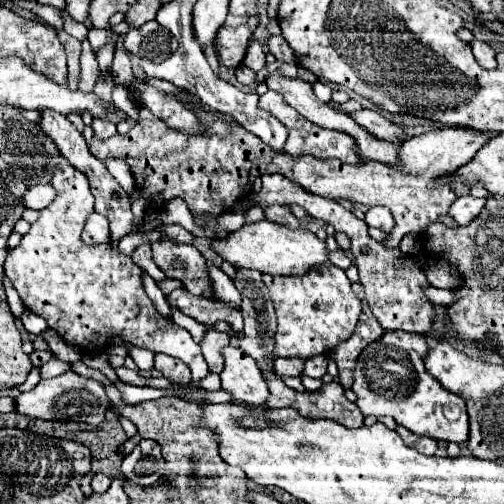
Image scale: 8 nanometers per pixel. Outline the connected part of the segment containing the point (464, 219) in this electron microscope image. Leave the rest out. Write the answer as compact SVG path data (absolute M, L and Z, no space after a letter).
M465 195L455 199L455 203L449 207L449 215L457 225L469 225L469 221L481 213L483 205L485 199L475 199L471 195Z

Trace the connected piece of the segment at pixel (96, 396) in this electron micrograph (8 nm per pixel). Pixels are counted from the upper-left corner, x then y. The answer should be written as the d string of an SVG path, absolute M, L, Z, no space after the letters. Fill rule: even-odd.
M65 371L59 377L39 381L35 389L21 393L15 399L15 411L27 417L45 419L45 421L83 421L91 425L99 425L105 419L105 411L109 409L109 399L101 383L81 377L75 371Z

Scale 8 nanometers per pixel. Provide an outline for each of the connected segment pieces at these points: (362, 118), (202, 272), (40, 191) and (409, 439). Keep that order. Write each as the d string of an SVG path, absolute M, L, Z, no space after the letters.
M359 109L351 113L351 119L355 119L365 131L369 131L377 139L385 139L389 143L399 143L403 139L403 127L391 123L385 119L381 113L371 111L371 109Z
M155 241L153 261L169 279L181 281L191 295L217 301L211 287L209 267L203 255L193 245L177 245L173 241Z
M33 185L25 191L25 197L23 197L23 207L27 209L35 209L35 211L41 211L45 209L53 199L55 199L55 191L51 185Z
M397 425L395 431L397 431L399 437L405 441L405 445L417 449L417 451L423 453L423 455L435 455L435 451L437 451L437 441L435 441L435 439L419 437L419 435L411 433L409 429L405 429L405 427L401 427L401 425Z

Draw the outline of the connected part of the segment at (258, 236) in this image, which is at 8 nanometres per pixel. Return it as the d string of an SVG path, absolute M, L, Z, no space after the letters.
M267 219L257 221L257 223L245 223L241 229L231 231L225 239L215 239L211 249L233 267L255 269L259 273L269 273L273 277L275 275L305 275L317 263L329 261L329 251L325 247L325 241L319 241L315 233L307 229L293 231L285 225L277 225Z

